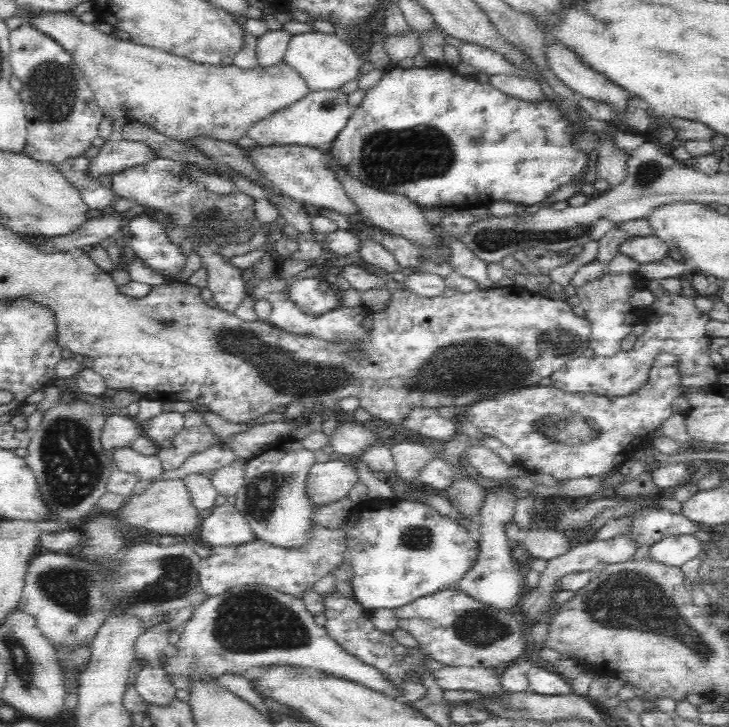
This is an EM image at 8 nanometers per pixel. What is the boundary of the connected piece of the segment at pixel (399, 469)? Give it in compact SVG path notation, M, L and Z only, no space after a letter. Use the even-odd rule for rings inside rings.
M407 438L401 442L392 440L390 452L395 464L395 480L414 481L418 470L437 456L429 443L418 439Z

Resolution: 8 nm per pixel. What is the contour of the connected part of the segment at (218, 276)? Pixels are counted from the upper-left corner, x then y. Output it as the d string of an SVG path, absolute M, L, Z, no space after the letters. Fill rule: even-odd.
M152 158L146 160L144 164L139 164L134 168L123 170L121 173L114 174L113 178L107 181L111 190L115 193L117 199L125 198L134 201L136 205L150 208L154 215L165 221L169 227L181 226L186 229L189 237L192 236L191 245L193 250L199 255L201 266L206 271L207 286L212 291L216 304L222 310L234 313L242 298L246 293L245 282L243 281L243 270L233 265L230 260L232 257L222 255L219 249L230 244L244 244L251 241L252 236L246 236L247 241L230 241L227 238L234 236L237 232L246 232L252 230L256 224L255 201L245 193L236 191L228 195L216 194L206 189L206 185L202 185L202 181L198 177L190 176L185 171L186 163L170 160L168 158Z

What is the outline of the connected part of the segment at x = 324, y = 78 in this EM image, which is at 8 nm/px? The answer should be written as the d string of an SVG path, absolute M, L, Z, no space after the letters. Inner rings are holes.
M310 31L291 35L283 63L290 66L306 81L310 91L336 91L345 83L354 80L360 74L360 67L367 60L365 56L357 54L350 41L342 41L336 34Z

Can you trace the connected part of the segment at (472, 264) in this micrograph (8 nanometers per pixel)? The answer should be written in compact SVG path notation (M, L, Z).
M461 240L448 241L448 247L450 262L455 266L455 273L473 278L478 282L478 288L482 290L492 289L495 286L486 277L487 262L478 258Z

